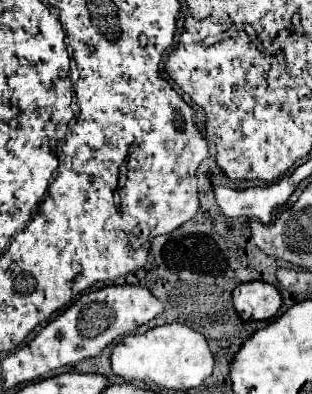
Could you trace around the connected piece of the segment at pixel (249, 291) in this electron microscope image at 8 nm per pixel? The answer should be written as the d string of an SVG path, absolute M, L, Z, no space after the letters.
M265 281L243 283L243 285L235 287L231 297L233 297L233 305L235 305L235 311L239 313L239 317L245 313L247 321L271 319L277 313L277 309L281 307L279 291Z

